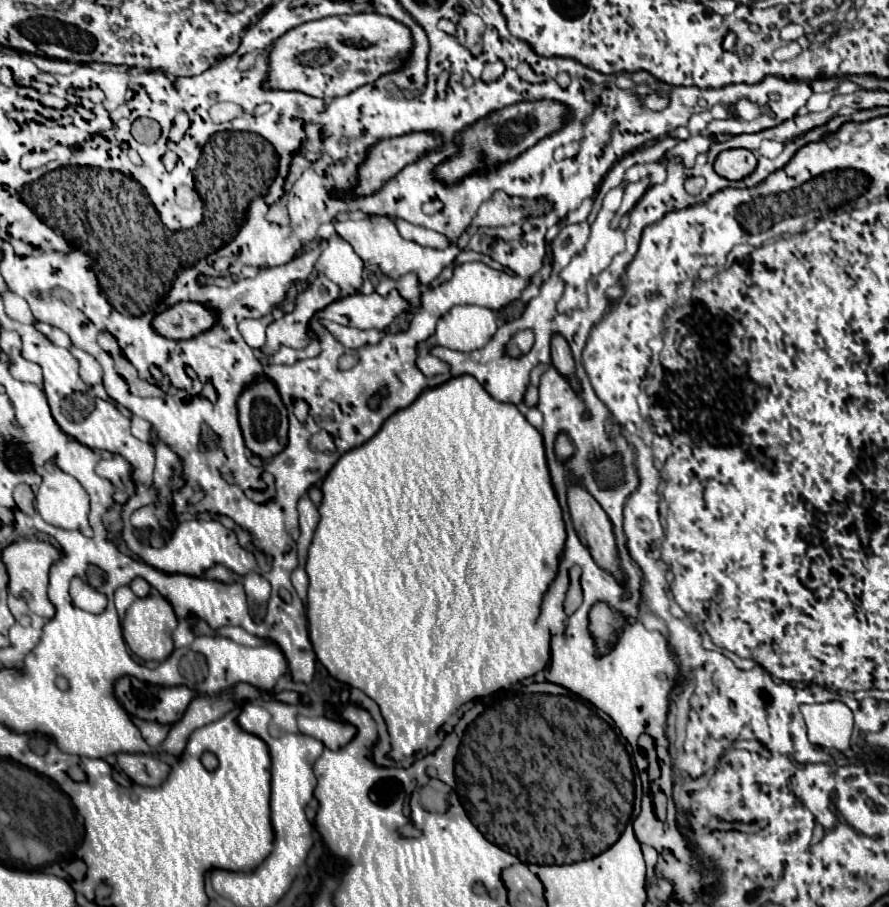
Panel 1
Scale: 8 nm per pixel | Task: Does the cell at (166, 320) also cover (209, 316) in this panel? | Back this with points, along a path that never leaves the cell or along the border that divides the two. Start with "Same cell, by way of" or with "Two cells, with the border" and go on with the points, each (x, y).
Same cell, by way of (180, 309), (201, 312)

